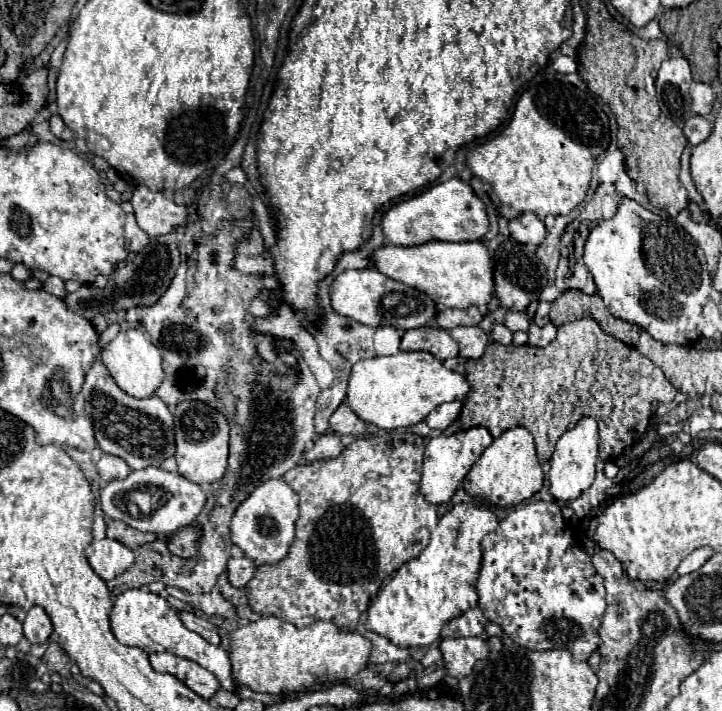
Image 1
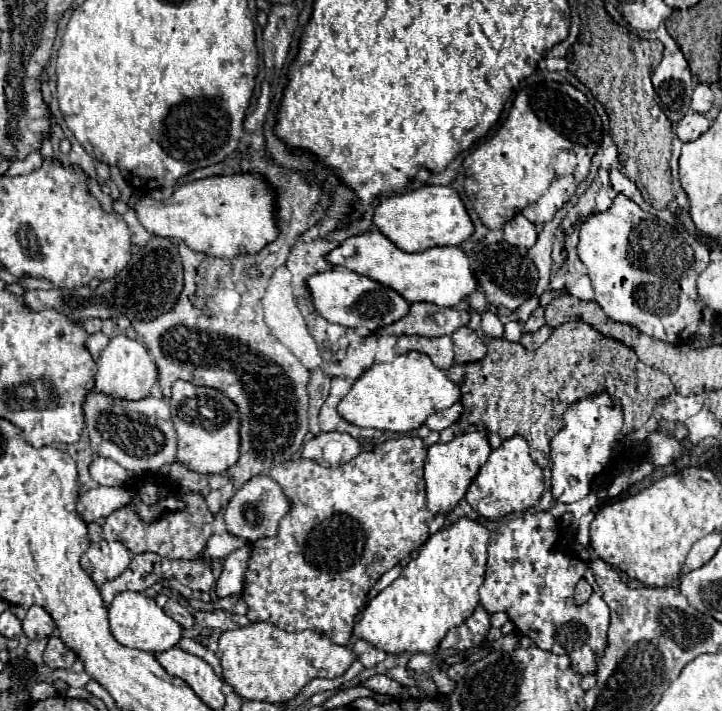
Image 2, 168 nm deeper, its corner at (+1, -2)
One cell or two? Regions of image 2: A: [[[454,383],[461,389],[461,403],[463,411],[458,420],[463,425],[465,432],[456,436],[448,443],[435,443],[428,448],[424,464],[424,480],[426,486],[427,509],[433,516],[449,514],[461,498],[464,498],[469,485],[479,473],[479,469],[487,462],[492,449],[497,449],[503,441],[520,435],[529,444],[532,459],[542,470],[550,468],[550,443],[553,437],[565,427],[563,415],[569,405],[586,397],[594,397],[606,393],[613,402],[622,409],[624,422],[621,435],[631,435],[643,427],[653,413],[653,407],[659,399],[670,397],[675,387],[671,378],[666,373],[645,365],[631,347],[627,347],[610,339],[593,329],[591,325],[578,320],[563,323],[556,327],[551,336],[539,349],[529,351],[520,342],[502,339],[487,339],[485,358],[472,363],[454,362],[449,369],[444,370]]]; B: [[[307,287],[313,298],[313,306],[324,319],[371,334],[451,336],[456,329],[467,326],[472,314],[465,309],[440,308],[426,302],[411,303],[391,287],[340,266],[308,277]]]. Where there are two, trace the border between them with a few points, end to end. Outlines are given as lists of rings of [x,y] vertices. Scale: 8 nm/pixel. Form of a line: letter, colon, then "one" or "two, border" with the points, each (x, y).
A: two, border (465, 431), (480, 430), (486, 436), (488, 444), (492, 448)
B: two, border (412, 303), (409, 312), (401, 319), (381, 327), (375, 332)

